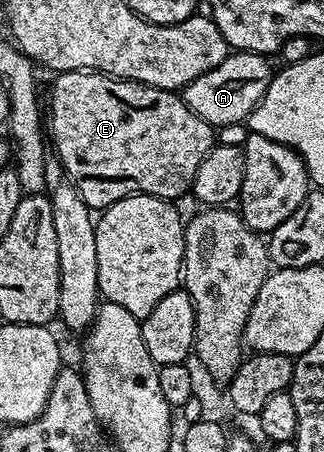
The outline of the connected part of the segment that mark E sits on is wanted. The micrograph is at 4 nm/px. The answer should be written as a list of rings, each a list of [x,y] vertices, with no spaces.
[[[62,72],[55,77],[52,84],[52,97],[46,100],[46,116],[48,112],[48,132],[52,135],[52,144],[55,156],[62,162],[66,174],[72,180],[72,185],[78,190],[82,202],[93,210],[103,210],[114,202],[127,196],[157,196],[163,200],[179,201],[183,192],[187,193],[194,182],[194,174],[198,174],[198,166],[202,166],[202,158],[214,147],[214,129],[190,106],[186,106],[183,95],[168,92],[164,88],[155,88],[149,84],[140,84],[136,80],[121,80],[102,72]]]

